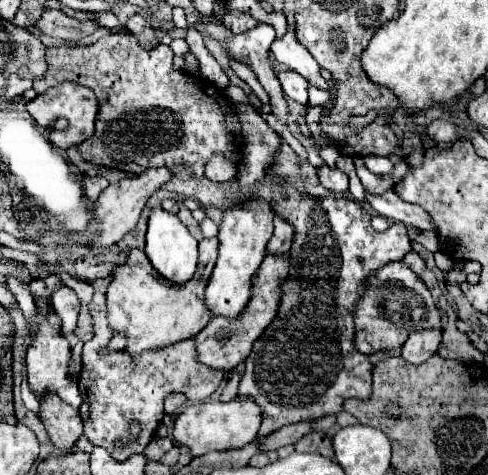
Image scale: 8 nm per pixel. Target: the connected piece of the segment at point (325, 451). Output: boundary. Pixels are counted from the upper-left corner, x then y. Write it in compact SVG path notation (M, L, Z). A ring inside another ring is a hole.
M307 433L305 437L301 437L295 443L295 451L299 453L319 453L323 457L333 459L333 447L331 447L331 439L325 433Z

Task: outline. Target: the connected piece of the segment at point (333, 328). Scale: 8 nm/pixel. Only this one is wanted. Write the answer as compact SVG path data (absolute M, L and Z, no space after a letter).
M283 185L273 189L273 211L289 215L295 227L295 239L291 247L291 269L289 279L283 285L283 299L277 319L265 329L261 339L253 345L249 359L245 361L245 375L239 385L241 395L257 399L263 409L263 423L259 437L269 435L277 427L313 421L341 411L341 405L349 397L367 399L371 395L371 363L353 347L353 309L363 295L363 281L389 261L401 261L411 243L407 227L393 223L391 229L379 233L371 227L371 215L353 199L347 197L301 197L293 187Z

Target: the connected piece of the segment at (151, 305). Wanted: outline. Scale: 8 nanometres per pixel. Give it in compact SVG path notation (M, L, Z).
M202 239L199 241L199 260L197 271L187 285L173 287L171 283L163 281L161 275L153 269L147 255L139 249L131 249L127 261L117 267L107 285L107 323L113 333L125 333L127 345L125 353L133 359L145 351L161 349L185 339L195 337L211 319L209 309L203 303L203 291L211 277L211 271L217 261L217 247L219 239Z

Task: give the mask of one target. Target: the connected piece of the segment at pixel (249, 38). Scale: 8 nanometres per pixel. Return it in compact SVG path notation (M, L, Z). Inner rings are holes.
M259 23L247 33L241 35L229 35L225 39L225 49L231 53L231 57L243 65L247 65L257 81L263 85L263 89L269 95L271 101L271 115L279 119L285 127L289 127L289 107L283 95L283 89L279 85L279 79L269 63L269 47L275 39L275 29L269 23Z

